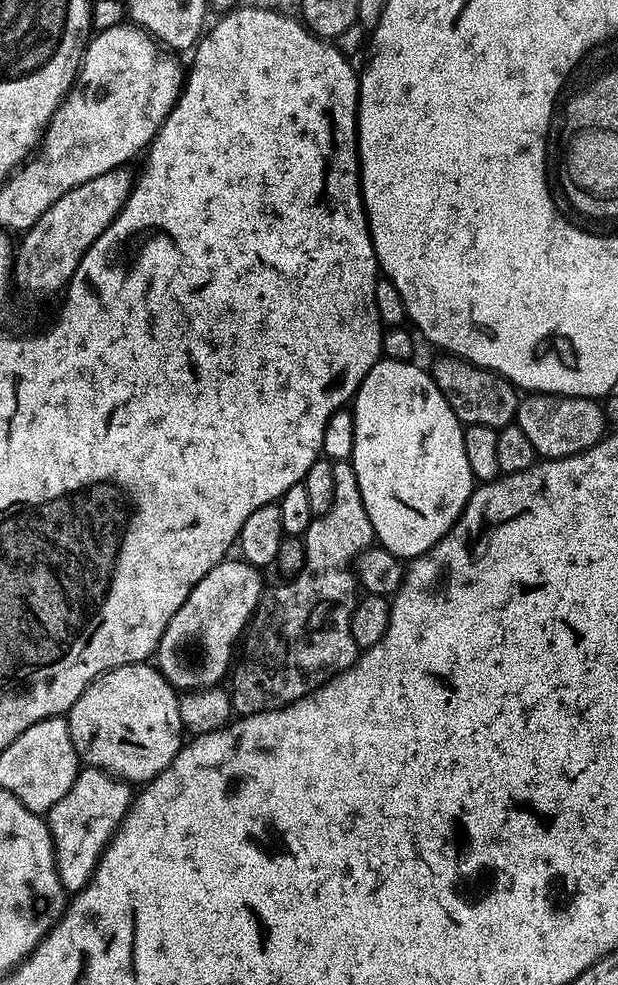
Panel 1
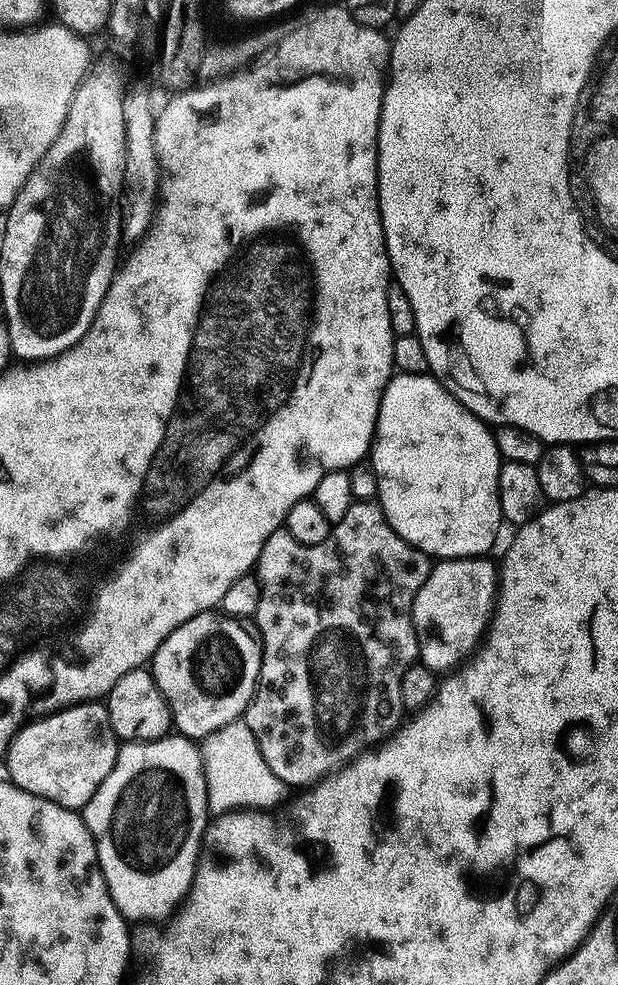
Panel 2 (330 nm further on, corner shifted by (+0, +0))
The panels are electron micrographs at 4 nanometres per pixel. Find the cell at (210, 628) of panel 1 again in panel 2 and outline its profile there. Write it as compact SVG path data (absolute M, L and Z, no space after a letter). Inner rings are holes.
M219 611L203 612L178 626L153 654L150 661L150 671L158 690L162 694L168 710L172 715L175 731L181 736L187 736L197 742L214 730L226 726L230 722L241 719L248 709L248 703L256 692L258 674L254 663L260 660L261 645L251 631L243 628L241 621L221 614Z

